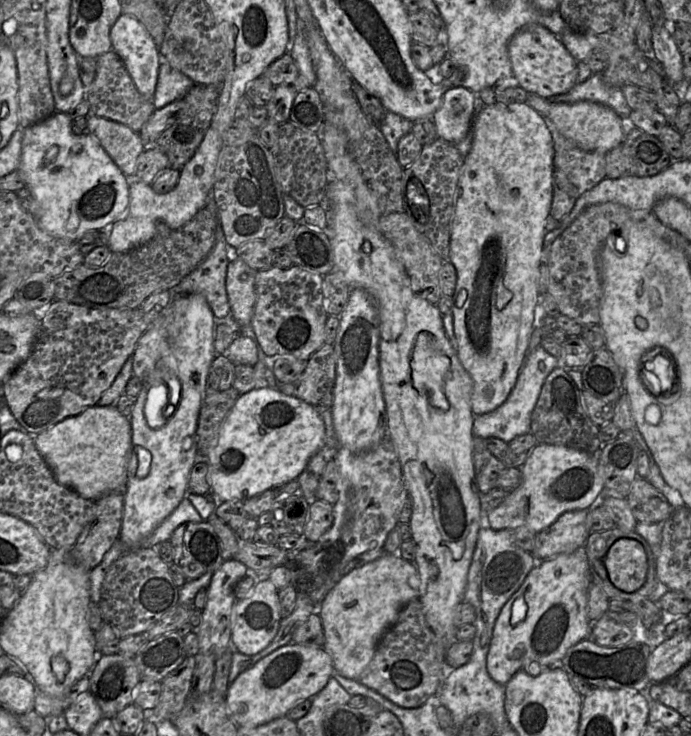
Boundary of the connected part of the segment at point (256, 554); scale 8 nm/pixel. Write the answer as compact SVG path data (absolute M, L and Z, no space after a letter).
M239 538L238 551L231 559L244 564L258 576L267 576L275 567L287 561L287 550L276 545L256 544Z

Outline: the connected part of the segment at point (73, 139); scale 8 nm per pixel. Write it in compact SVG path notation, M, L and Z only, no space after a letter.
M55 112L50 117L23 130L21 160L18 169L22 174L22 177L26 183L26 187L30 189L32 197L36 200L39 206L39 216L37 218L38 224L42 227L43 230L53 236L77 241L85 232L91 229L102 229L104 226L107 226L121 218L129 206L130 179L114 163L114 161L106 153L95 136L90 133L76 134L73 132L72 119L68 116L67 113Z

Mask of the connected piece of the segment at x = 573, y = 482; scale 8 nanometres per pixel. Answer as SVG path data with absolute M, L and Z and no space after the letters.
M538 443L520 467L522 483L485 521L493 530L514 530L526 527L536 533L554 523L567 511L589 510L605 489L599 473L598 455L560 445Z

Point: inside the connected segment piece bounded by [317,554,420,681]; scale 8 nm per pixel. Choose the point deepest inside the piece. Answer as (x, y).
(355, 614)

